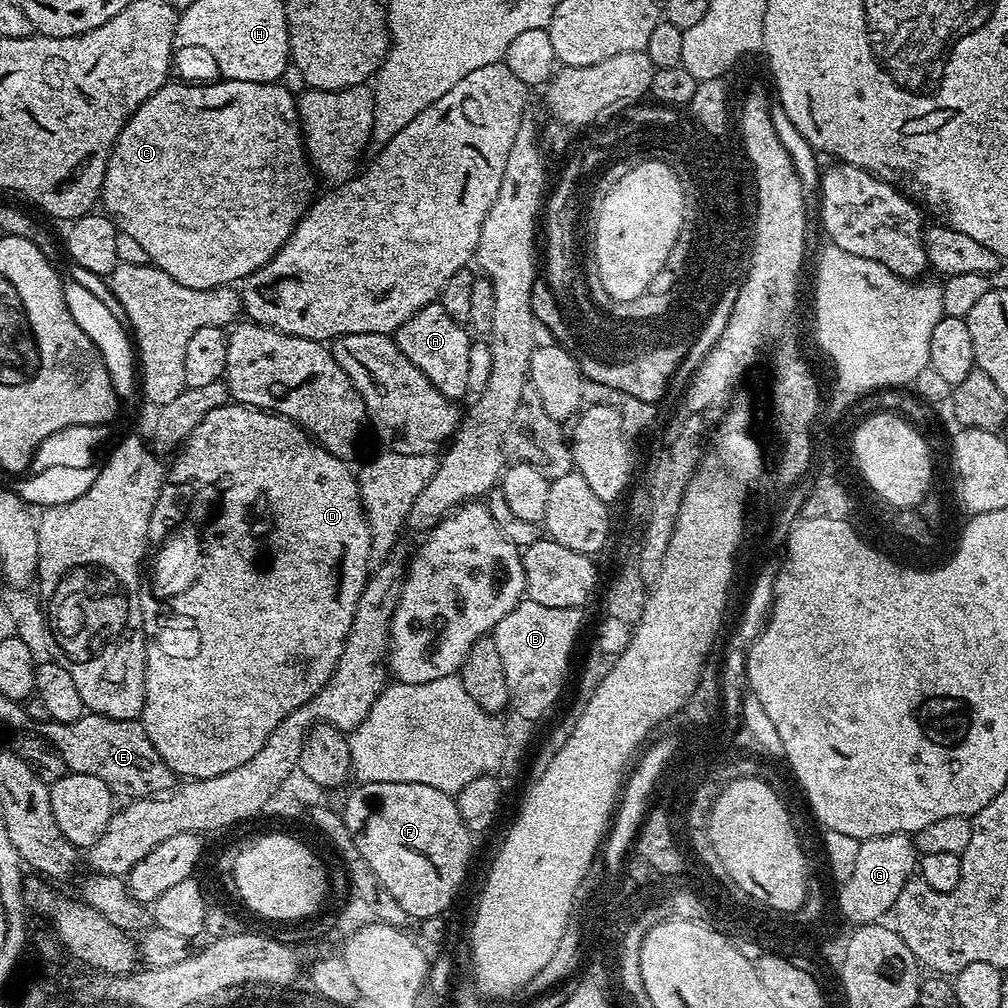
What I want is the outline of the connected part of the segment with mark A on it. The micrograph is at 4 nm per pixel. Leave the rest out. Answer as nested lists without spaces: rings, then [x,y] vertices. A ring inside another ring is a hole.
[[[439,302],[427,304],[414,313],[394,333],[394,339],[402,354],[406,354],[406,358],[410,358],[410,362],[418,366],[418,370],[422,370],[446,398],[459,401],[460,396],[469,395],[466,377],[470,370],[470,332],[465,325],[454,322]]]

